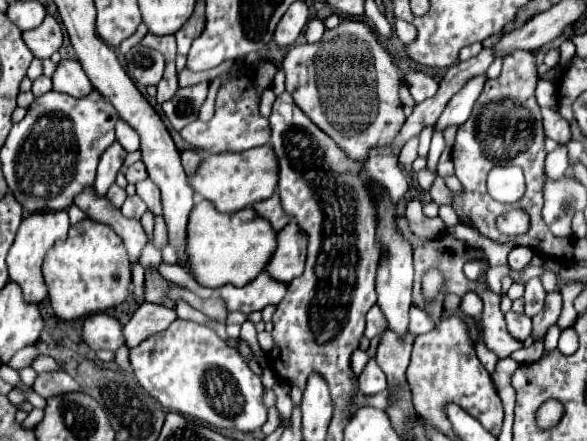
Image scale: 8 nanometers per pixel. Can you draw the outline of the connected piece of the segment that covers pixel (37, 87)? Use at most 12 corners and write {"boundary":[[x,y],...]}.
{"boundary":[[45,75],[33,81],[33,95],[51,91],[51,79]]}

